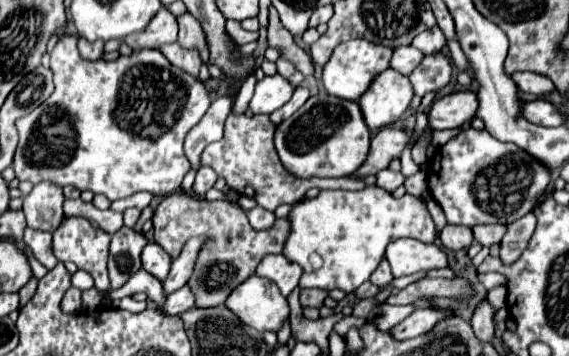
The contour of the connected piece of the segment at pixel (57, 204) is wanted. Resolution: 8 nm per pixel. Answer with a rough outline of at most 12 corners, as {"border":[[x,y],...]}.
{"border":[[37,183],[23,201],[27,225],[53,233],[63,189]]}

